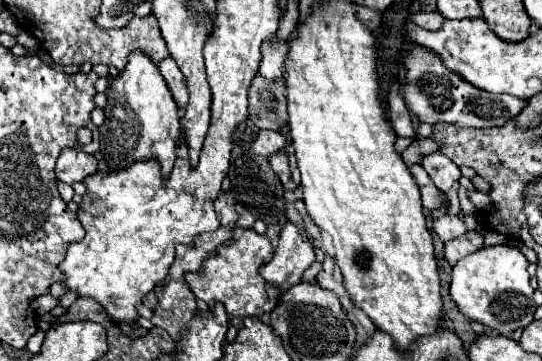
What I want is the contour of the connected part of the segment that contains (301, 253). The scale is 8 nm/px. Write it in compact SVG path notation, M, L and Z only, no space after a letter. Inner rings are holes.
M287 222L281 228L275 256L267 264L263 264L259 272L267 282L279 286L281 292L287 292L301 280L303 270L309 268L309 264L313 262L313 240L303 228Z

